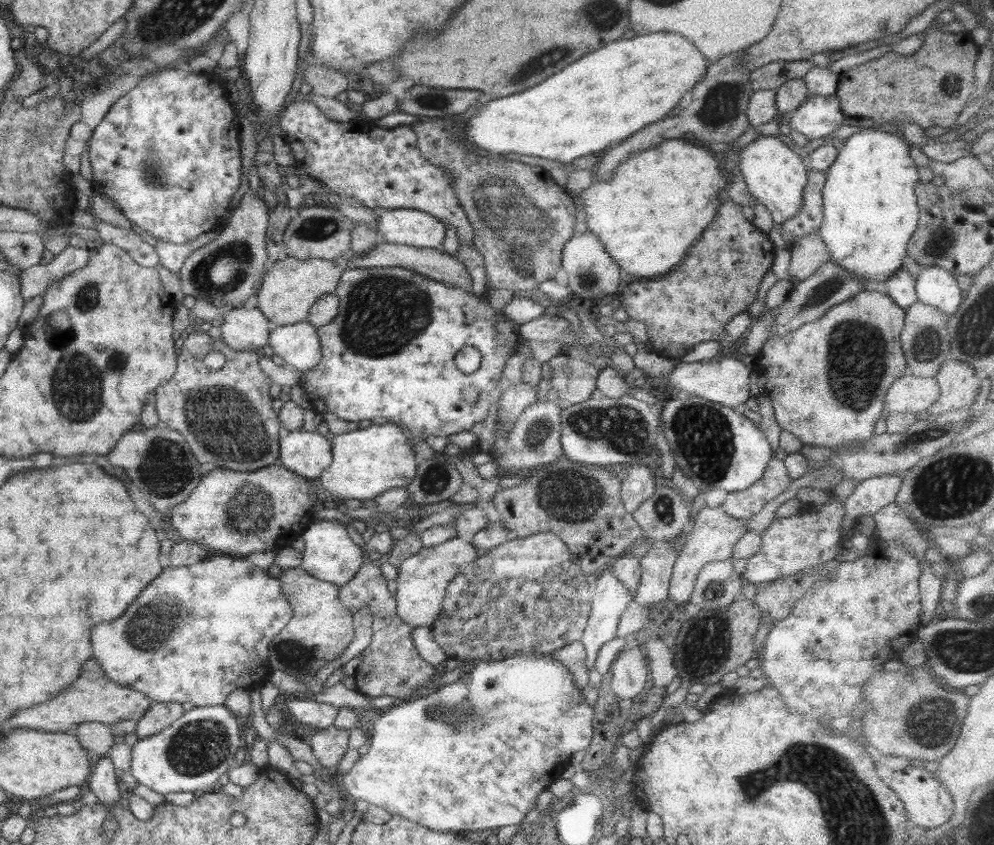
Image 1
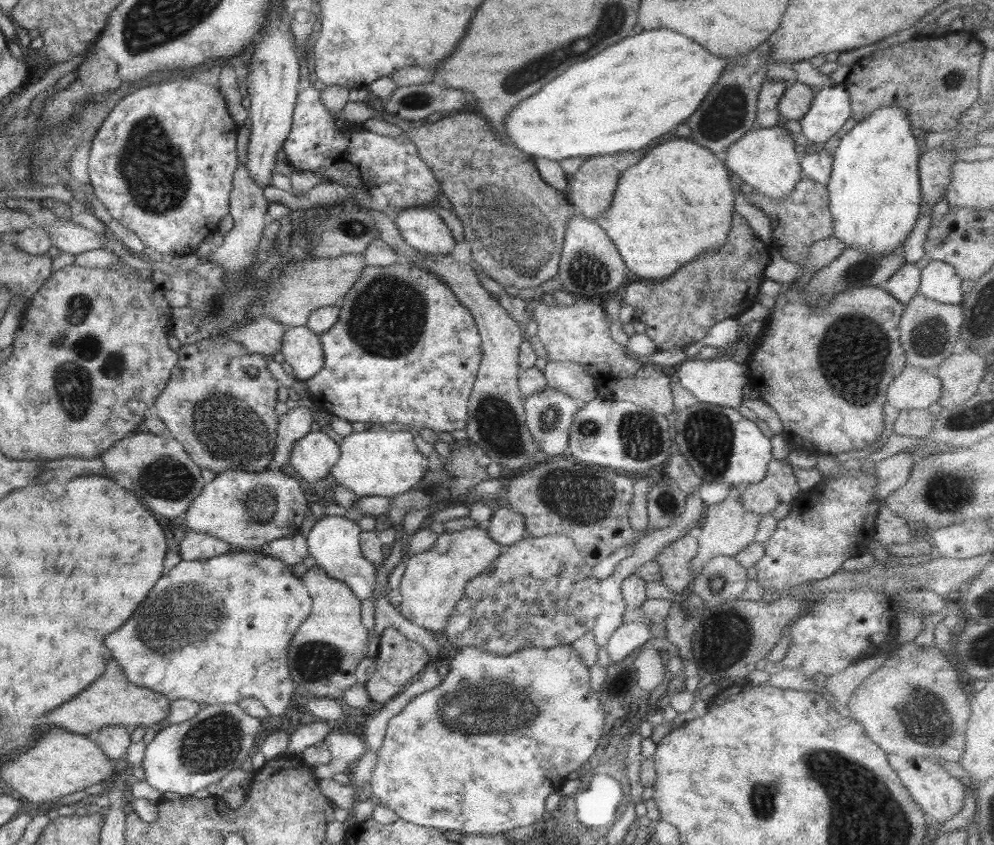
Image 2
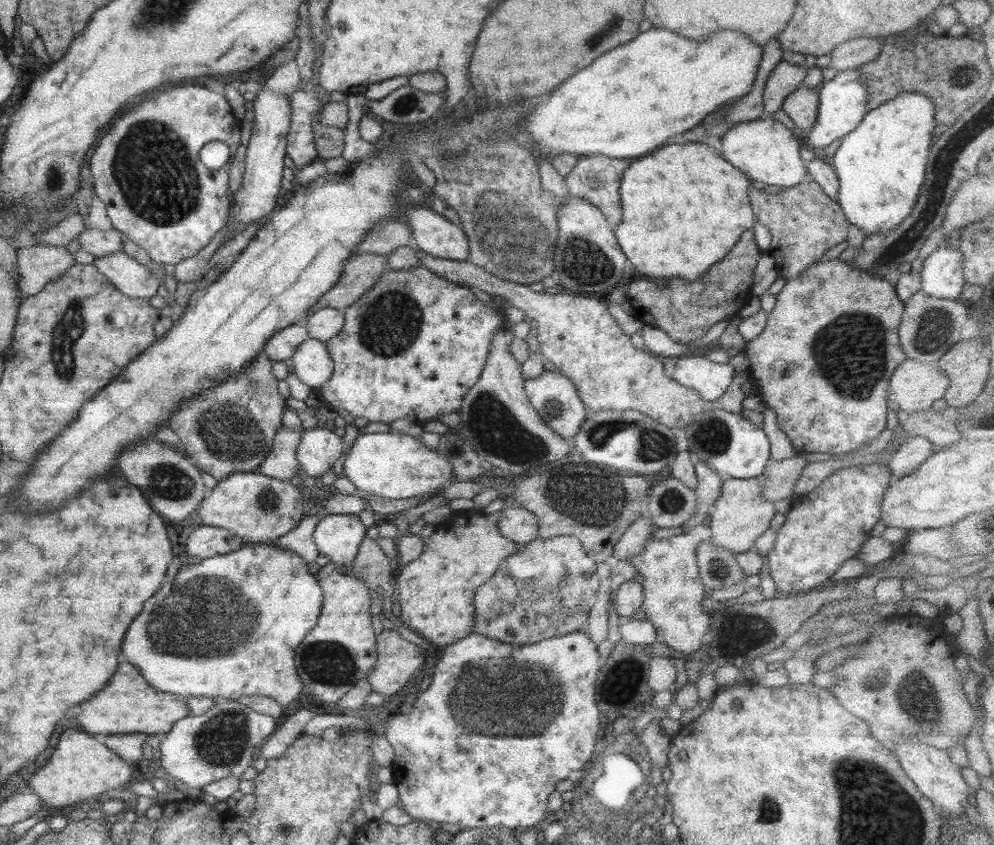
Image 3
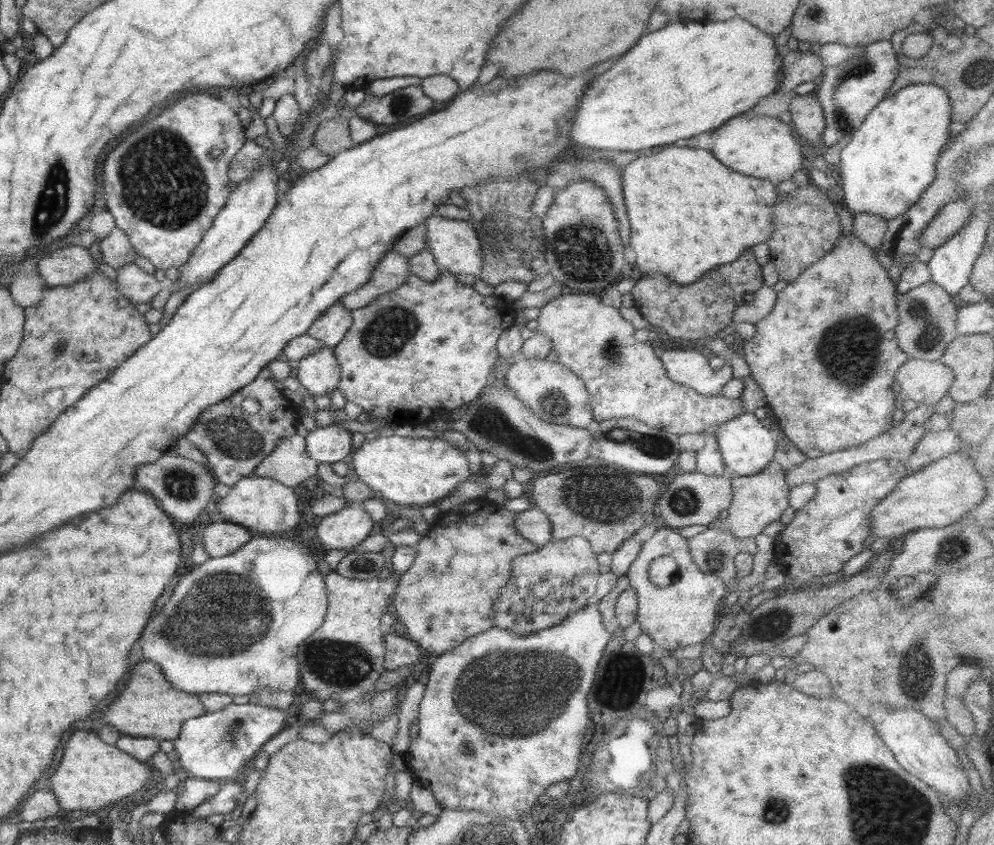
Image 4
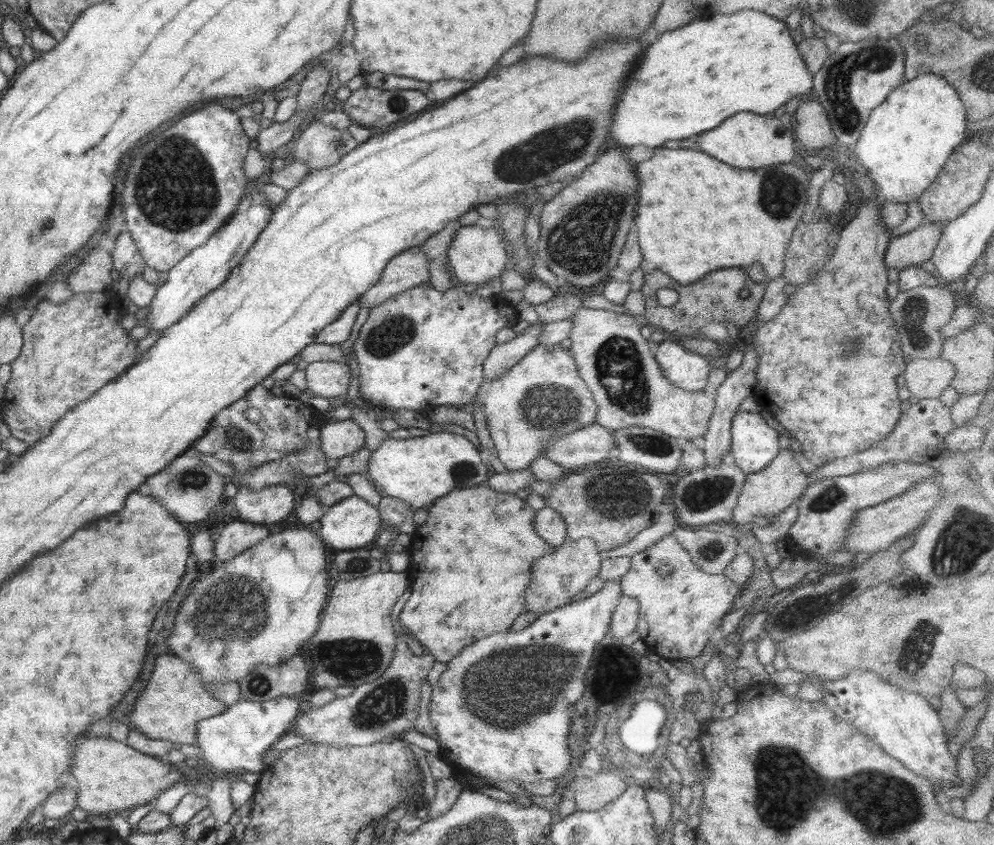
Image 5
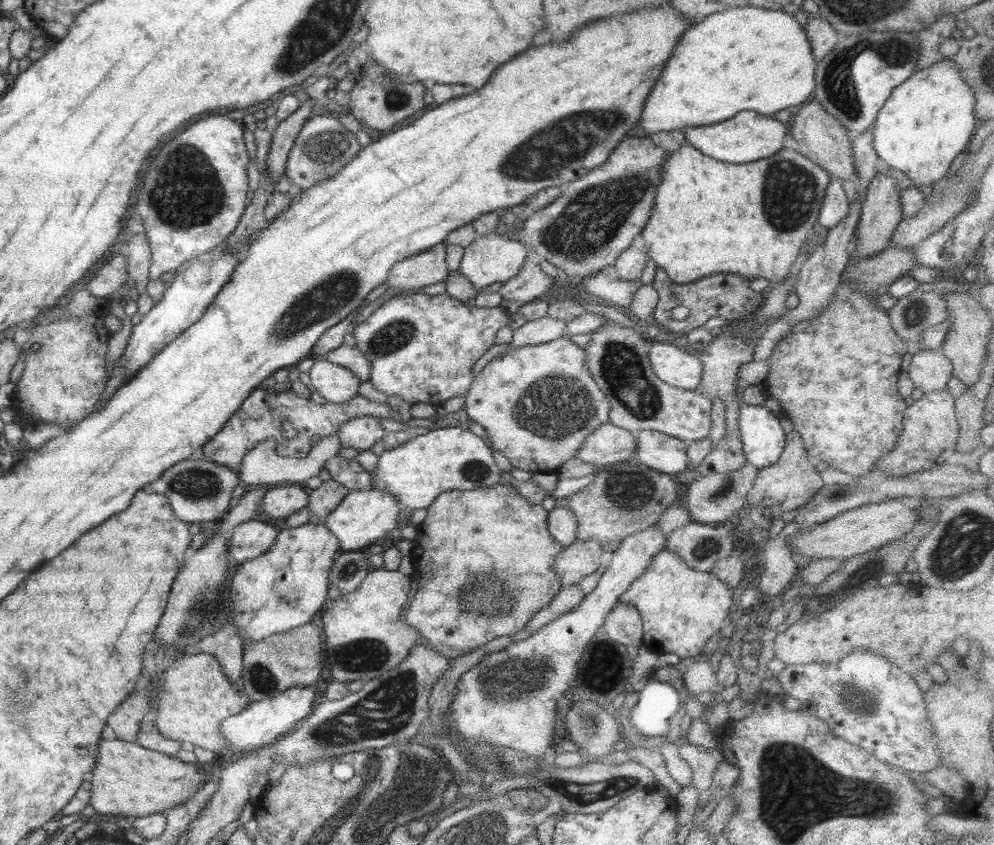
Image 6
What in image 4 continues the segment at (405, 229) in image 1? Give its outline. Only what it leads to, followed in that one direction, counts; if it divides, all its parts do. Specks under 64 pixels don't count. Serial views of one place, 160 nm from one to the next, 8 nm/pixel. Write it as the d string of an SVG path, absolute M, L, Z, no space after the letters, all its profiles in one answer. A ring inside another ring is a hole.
M433 214L425 220L424 226L427 232L427 248L434 255L438 266L455 275L468 274L480 278L484 257L478 235L470 221Z

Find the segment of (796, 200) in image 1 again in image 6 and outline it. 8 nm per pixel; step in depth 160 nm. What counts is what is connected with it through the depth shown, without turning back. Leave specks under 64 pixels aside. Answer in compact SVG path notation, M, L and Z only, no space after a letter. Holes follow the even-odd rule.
M742 111L727 121L708 126L682 128L688 144L711 158L731 164L744 164L769 158L784 148L784 137L789 132L789 124L770 118L756 111Z

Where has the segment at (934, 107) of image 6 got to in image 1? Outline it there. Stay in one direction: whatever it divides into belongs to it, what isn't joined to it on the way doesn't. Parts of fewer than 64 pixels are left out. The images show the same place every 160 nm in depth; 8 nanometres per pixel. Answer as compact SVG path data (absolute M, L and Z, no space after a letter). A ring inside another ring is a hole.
M878 125L871 129L864 128L845 139L845 142L836 155L835 162L826 171L827 179L823 188L823 221L818 233L828 247L829 253L831 254L830 261L843 266L849 273L854 273L865 284L866 290L878 288L883 280L886 280L901 267L904 256L907 254L908 242L910 242L911 236L917 229L917 224L920 220L919 210L921 208L919 207L918 197L915 193L916 183L919 181L918 169L914 160L910 157L910 147L908 142L904 142L897 135L882 131Z

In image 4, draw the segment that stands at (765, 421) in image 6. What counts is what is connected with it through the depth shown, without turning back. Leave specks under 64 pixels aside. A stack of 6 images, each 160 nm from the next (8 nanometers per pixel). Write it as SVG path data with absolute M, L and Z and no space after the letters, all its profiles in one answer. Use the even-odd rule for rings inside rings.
M743 413L732 420L716 425L714 440L718 442L718 450L724 464L735 476L747 477L762 472L763 468L778 452L773 432L766 422L757 419L752 413Z

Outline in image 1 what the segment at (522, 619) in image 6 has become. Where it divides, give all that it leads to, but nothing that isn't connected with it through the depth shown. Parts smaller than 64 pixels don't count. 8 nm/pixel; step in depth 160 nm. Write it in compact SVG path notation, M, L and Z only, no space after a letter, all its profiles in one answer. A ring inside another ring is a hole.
M457 536L436 546L422 547L416 554L405 558L398 567L397 602L398 616L413 627L431 627L438 618L447 588L462 565L476 559L477 550L470 541Z

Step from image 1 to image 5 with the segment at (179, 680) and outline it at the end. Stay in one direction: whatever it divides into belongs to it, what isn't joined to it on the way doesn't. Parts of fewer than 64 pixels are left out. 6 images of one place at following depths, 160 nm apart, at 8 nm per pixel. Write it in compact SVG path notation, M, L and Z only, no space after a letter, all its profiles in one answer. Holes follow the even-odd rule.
M285 529L269 534L264 540L235 556L230 561L213 564L197 561L198 584L182 602L176 624L168 636L166 651L188 661L208 683L225 683L247 678L247 674L260 663L271 667L286 662L303 652L308 636L314 636L326 596L329 574L326 569L325 543L316 533L307 529Z

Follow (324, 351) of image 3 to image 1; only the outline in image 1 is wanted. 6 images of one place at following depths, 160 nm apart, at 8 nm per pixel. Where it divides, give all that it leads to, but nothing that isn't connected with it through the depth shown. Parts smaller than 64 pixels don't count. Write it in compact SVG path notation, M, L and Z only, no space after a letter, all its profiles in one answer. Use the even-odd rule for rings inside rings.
M307 320L288 326L277 326L270 331L269 345L286 364L301 373L314 369L322 356L317 327Z

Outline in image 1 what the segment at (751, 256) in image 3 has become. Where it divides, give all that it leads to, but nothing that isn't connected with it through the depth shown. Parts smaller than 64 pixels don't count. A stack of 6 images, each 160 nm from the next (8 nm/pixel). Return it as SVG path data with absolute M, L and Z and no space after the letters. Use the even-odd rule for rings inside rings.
M724 198L716 220L708 226L702 238L688 250L688 256L680 262L678 270L668 272L668 276L664 276L662 280L648 280L648 284L634 286L629 284L630 295L624 300L623 307L630 320L638 320L646 326L653 352L662 358L670 358L671 361L680 359L699 342L721 341L726 334L727 322L734 315L746 311L756 300L758 286L764 274L771 270L777 249L768 234L762 233L744 217L739 204Z

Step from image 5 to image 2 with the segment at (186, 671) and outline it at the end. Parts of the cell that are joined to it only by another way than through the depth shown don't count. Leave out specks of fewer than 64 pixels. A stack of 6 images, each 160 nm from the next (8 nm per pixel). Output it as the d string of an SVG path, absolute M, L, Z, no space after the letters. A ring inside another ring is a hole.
M110 660L104 672L86 690L64 702L64 706L52 710L46 718L48 724L60 726L68 732L89 735L105 726L122 726L133 731L135 728L161 724L169 715L169 708L170 701L163 694L132 684L121 666L115 660Z

